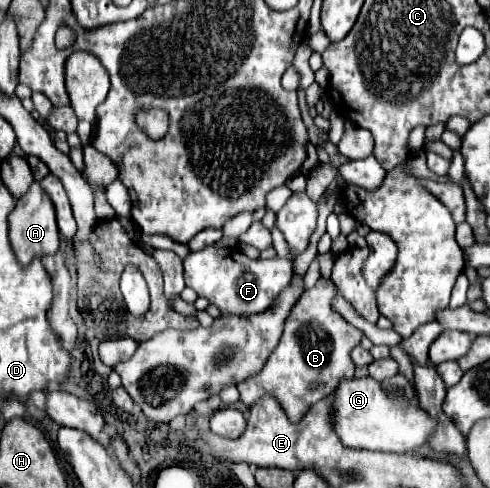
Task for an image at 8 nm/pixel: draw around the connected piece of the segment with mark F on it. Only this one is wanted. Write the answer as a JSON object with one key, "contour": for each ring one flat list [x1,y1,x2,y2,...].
{"contour":[[203,248,199,252,189,252,183,260,185,264,185,284,193,288,199,296,207,298,221,310,221,316,235,314,235,316,251,316,261,314,275,298,289,286,293,278,291,260,273,258,273,260,249,260,237,248]]}

